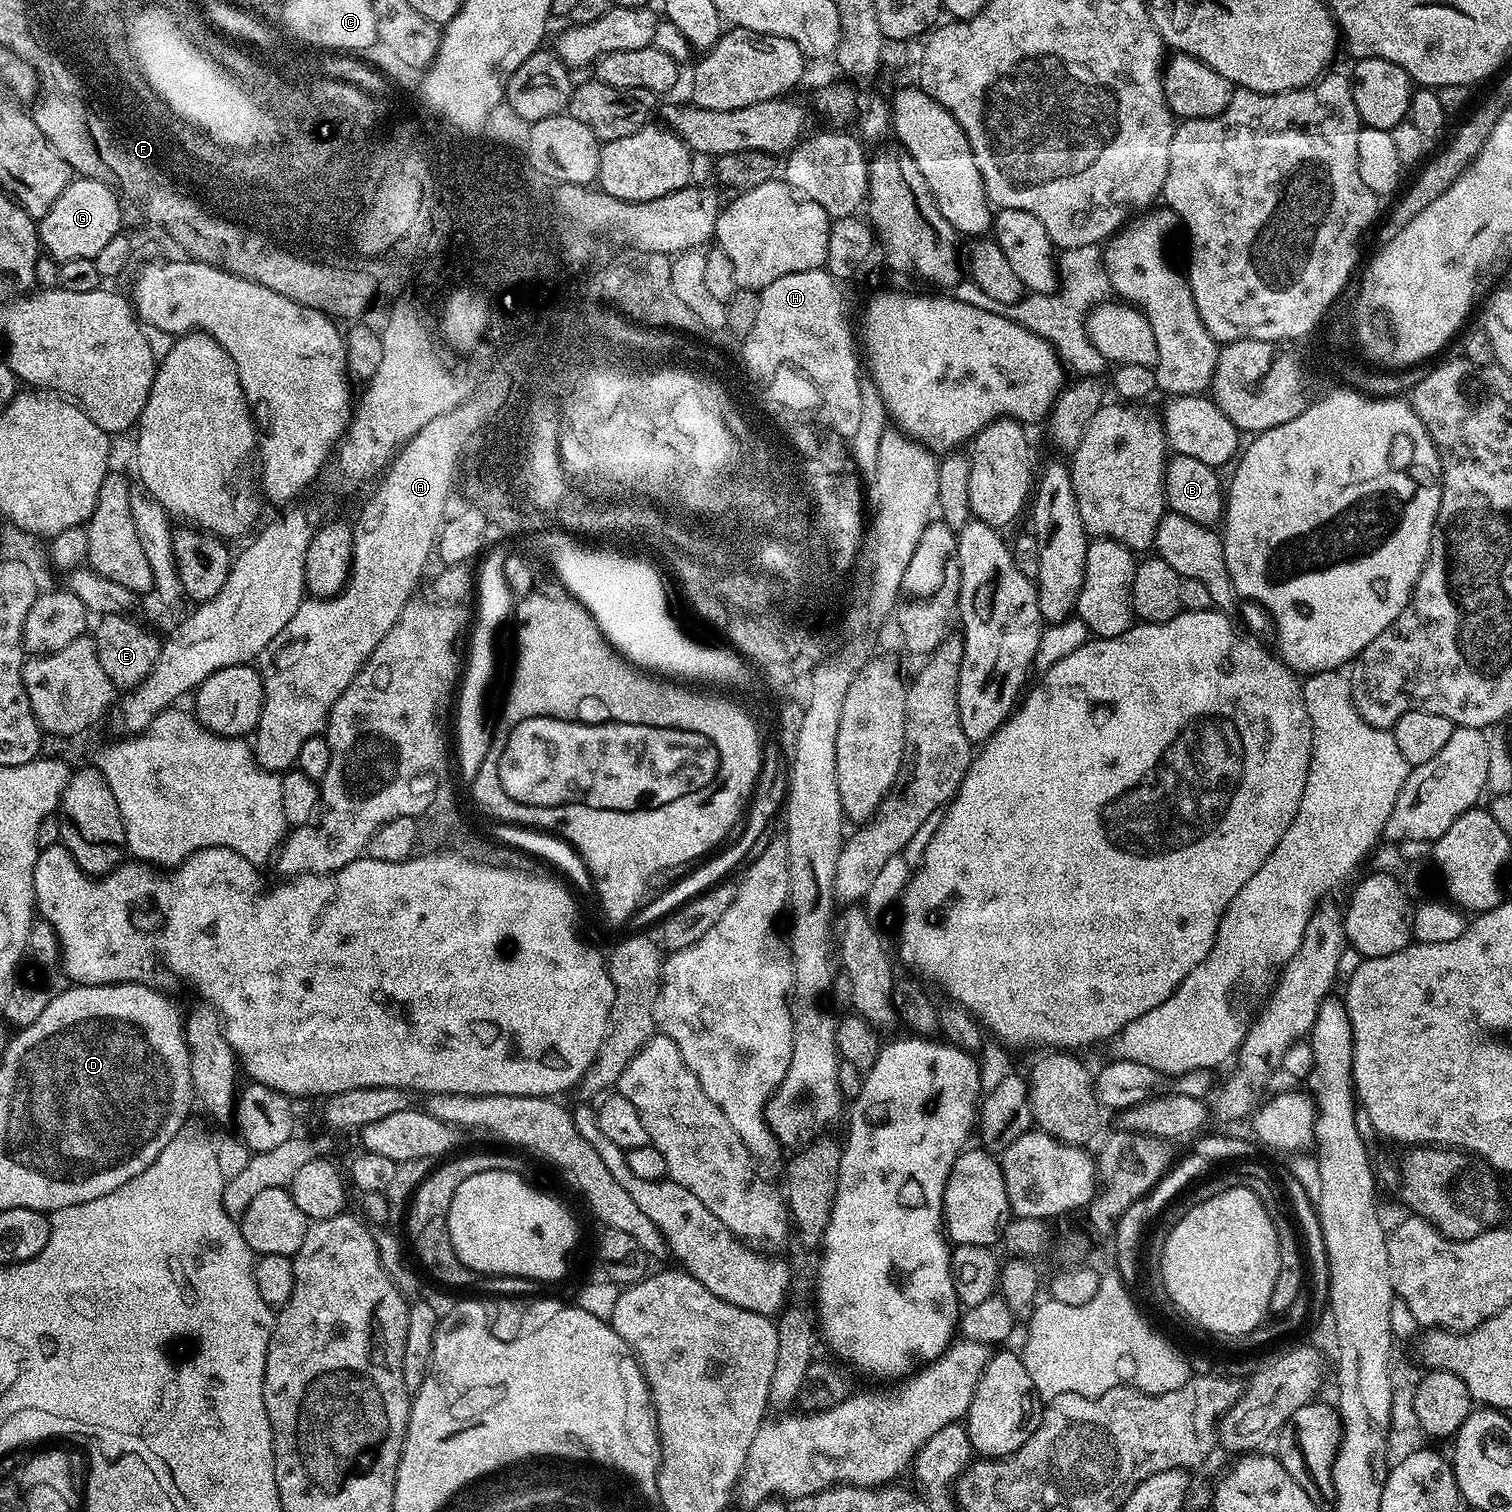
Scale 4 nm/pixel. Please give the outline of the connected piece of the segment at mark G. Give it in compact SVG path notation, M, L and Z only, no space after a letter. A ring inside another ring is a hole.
M75 177L62 190L46 215L37 223L37 237L43 251L56 260L64 263L74 258L92 259L112 238L121 233L124 210L117 193L103 180Z

